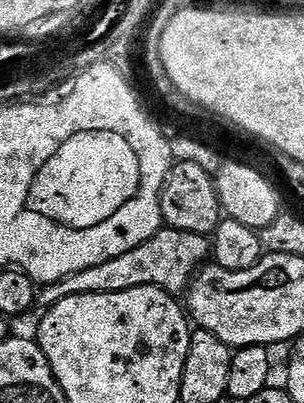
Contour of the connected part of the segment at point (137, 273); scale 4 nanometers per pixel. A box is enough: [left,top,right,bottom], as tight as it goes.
[36,226,212,309]

